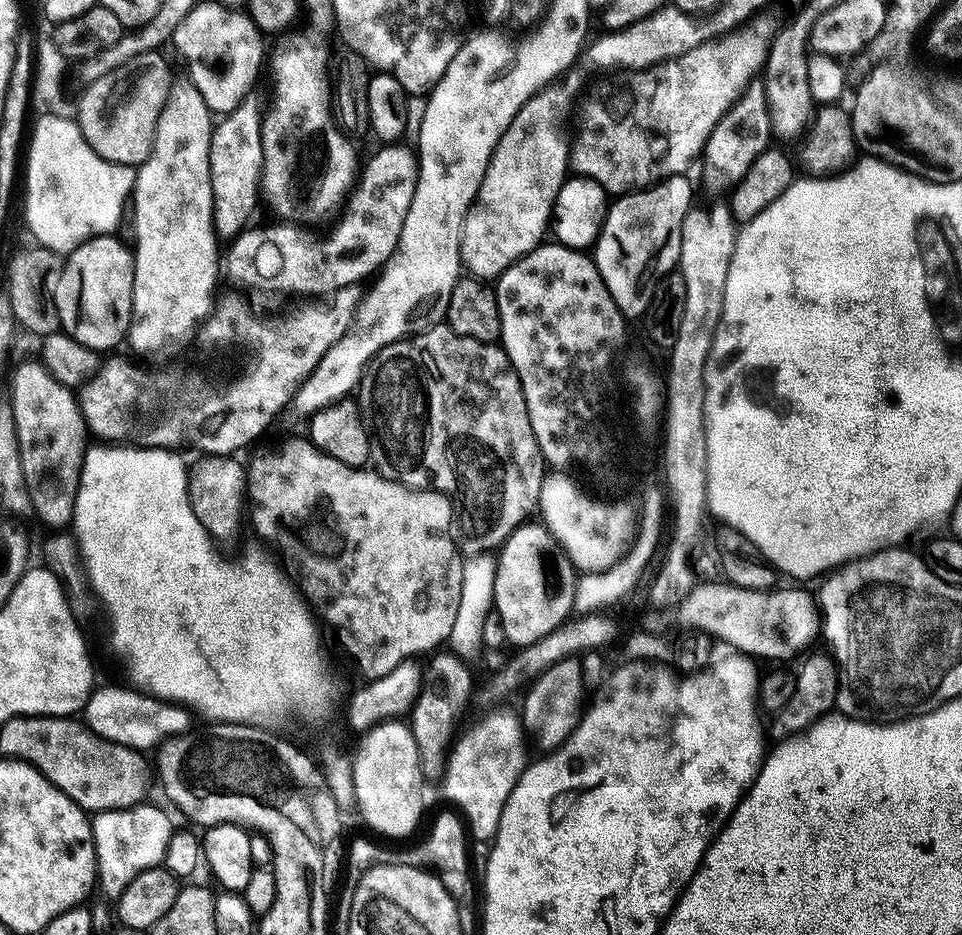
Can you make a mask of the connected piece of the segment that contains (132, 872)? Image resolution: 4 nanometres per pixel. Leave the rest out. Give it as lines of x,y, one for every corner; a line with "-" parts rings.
148,803
97,812
91,817
98,888
109,896
109,901
119,900
122,890
126,890
126,886
130,886
130,882
138,878
142,870
159,868
164,863
166,846
170,846
174,825
158,805

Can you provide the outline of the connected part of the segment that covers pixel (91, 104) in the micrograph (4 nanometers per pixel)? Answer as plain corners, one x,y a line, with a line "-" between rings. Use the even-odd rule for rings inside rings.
159,51
147,52
142,58
147,64
152,64
152,72
144,76
144,88
136,92
136,100
128,100
128,108
120,112
120,116
104,116
104,108
108,108
108,100
116,100
112,92
116,88
108,88
108,80
94,80
87,85
88,88
78,101
78,123
86,142
90,142
93,150
100,148
97,154
104,152
102,158
112,156
110,162
123,164
126,160
133,160
136,166
143,163
140,156
144,156
144,148
148,148
148,132
152,132
152,120
159,122
156,108
160,107
160,100
167,102
164,97
164,88
171,90
174,81
174,73
168,69
166,61
160,57

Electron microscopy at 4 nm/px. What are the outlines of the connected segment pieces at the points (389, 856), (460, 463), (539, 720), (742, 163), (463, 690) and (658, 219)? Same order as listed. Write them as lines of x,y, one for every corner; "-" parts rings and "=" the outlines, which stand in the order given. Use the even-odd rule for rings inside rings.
455,811
452,812
442,813
433,822
428,837
421,844
416,844
413,848
404,848
401,852
396,848
383,848
372,840
356,840
349,848
347,845
346,860
348,856
348,868
353,872
353,877
358,878
364,872
369,872
375,864
414,866
423,868
424,871
439,878
450,895
463,897
463,892
468,888
468,842
470,843
470,840
466,835
465,821
=
433,326
424,329
423,332
405,336
404,339
383,348
368,363
360,380
358,403
360,415
363,416
368,430
368,450
375,471
386,479
404,484
408,488
424,490
431,485
435,491
444,493
451,500
454,509
454,528
458,533
458,547
461,553
469,557
480,553
491,553
508,539
515,528
520,527
531,517
528,516
531,512
533,515
537,511
542,482
546,475
544,456
540,453
538,438
534,438
534,430
530,426
530,414
526,414
526,398
522,394
522,382
518,382
518,374
499,343
478,342
474,338
466,338
458,334
447,326
=
569,658
558,661
552,668
535,677
527,685
524,696
524,709
518,715
523,723
523,731
537,744
540,750
557,748
578,726
581,715
586,707
586,689
582,678
582,666
579,659
=
763,83
748,85
740,97
730,106
730,110
714,126
710,138
704,143
702,165
704,180
712,188
731,189
750,170
754,158
762,154
773,143
772,114
768,110
768,89
=
451,650
437,651
429,660
432,661
428,665
425,663
422,668
424,689
412,703
410,727
414,734
414,742
418,746
420,772
425,781
432,782
432,780
439,781
443,777
450,741
453,739
452,731
456,728
456,719
464,707
469,707
473,699
474,685
472,686
472,676
465,667
467,666
465,661
=
681,174
660,180
649,188
617,195
609,203
600,236
594,245
594,259
610,298
626,318
643,317
648,311
658,282
680,262
682,222
694,207
692,184

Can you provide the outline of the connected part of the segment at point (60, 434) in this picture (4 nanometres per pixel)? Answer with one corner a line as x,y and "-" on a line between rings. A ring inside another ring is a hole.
39,359
24,360
15,368
16,365
10,372
10,403
18,434
24,485
28,488
28,502
31,511
36,511
37,516
49,524
49,529
56,530
72,523
86,451
84,439
89,439
90,433
73,389
60,382

